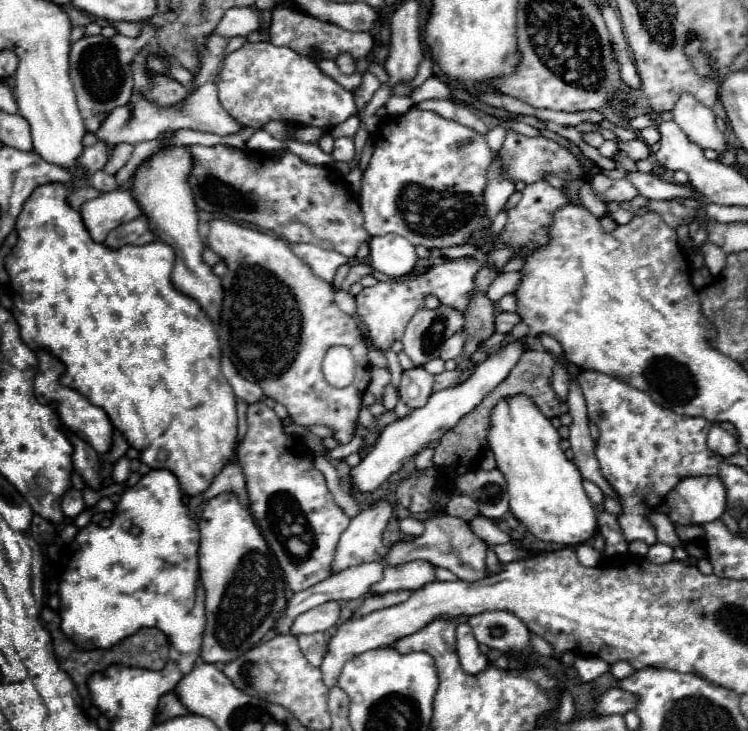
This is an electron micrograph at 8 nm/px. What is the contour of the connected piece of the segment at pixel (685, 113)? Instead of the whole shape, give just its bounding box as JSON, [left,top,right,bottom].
[673,95,729,153]

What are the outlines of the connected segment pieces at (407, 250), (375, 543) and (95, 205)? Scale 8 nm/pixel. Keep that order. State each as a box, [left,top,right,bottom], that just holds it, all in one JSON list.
[[371,235,419,277],[333,499,391,573],[79,191,143,243]]

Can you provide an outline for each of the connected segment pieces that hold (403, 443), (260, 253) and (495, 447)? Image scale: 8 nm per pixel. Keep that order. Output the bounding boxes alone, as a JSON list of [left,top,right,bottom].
[[351,341,525,491],[207,219,371,443],[487,395,597,547]]

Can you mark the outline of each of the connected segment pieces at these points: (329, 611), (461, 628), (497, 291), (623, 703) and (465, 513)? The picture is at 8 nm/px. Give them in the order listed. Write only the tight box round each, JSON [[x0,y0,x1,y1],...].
[[291,601,341,635],[457,623,489,675],[487,271,521,303],[595,689,635,715],[445,495,479,521]]

